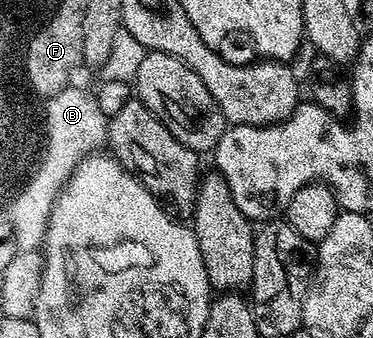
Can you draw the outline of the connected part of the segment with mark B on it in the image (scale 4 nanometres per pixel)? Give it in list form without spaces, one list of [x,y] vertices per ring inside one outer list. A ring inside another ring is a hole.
[[[67,87],[53,97],[48,98],[48,137],[51,146],[48,148],[48,158],[44,161],[40,174],[28,189],[28,203],[30,197],[38,201],[38,231],[42,225],[42,235],[36,235],[36,241],[43,246],[44,236],[48,230],[48,220],[60,192],[64,190],[72,172],[80,166],[85,157],[95,154],[99,145],[105,144],[108,136],[108,118],[102,115],[102,107],[98,107],[95,92],[84,89]]]

